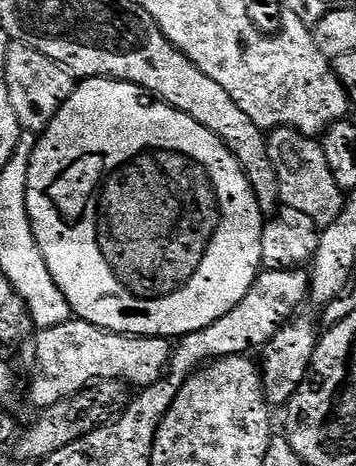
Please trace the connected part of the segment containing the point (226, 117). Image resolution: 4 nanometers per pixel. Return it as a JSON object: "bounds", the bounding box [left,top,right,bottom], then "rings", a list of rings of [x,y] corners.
{"bounds":[36,33,281,215],"rings":[[[151,33],[149,41],[151,41],[151,45],[147,45],[147,51],[143,55],[131,55],[131,57],[125,57],[125,59],[123,57],[113,57],[109,53],[85,51],[77,45],[69,45],[69,43],[61,43],[61,41],[37,41],[36,50],[41,51],[41,55],[49,55],[49,59],[64,65],[71,72],[71,76],[76,79],[111,77],[115,81],[128,81],[139,86],[150,96],[152,93],[155,96],[152,98],[158,99],[162,104],[172,105],[177,111],[197,119],[197,123],[201,123],[201,127],[213,131],[213,135],[221,138],[229,147],[229,151],[237,158],[239,166],[245,171],[245,175],[249,179],[251,190],[257,199],[261,212],[265,215],[278,213],[281,208],[281,187],[277,179],[277,167],[273,167],[273,159],[269,157],[268,134],[259,129],[257,123],[253,123],[253,119],[249,119],[249,115],[245,115],[245,111],[241,111],[241,107],[237,107],[237,103],[233,103],[229,91],[225,91],[225,87],[221,87],[221,83],[209,79],[209,75],[205,75],[205,71],[201,71],[201,67],[197,67],[192,63],[180,49],[176,49],[175,44],[164,33],[161,35]]]}

